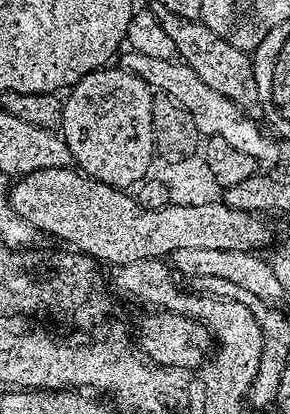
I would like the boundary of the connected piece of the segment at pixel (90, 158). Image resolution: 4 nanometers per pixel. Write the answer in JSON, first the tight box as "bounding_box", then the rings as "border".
{"bounding_box":[60,66,155,189],"border":[[[120,66],[97,68],[68,89],[61,105],[60,135],[69,147],[72,163],[92,180],[110,184],[113,188],[132,189],[150,175],[155,161],[153,147],[153,89],[141,78]]]}

